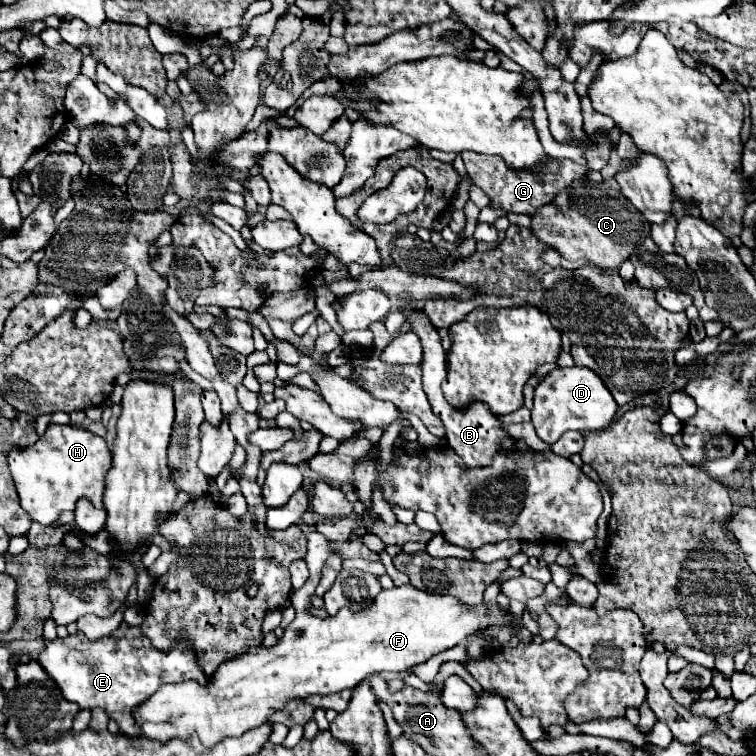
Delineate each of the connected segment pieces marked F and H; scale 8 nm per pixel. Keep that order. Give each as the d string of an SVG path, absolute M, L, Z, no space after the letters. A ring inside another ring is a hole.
M317 531L307 533L305 537L307 537L305 563L309 567L311 577L301 589L291 593L291 603L295 605L295 619L285 629L283 637L277 639L273 647L265 647L265 645L251 647L249 651L243 651L227 659L209 677L207 685L201 685L195 679L175 683L175 685L163 685L157 693L153 693L147 701L143 701L139 707L131 711L135 725L139 727L141 739L167 743L171 739L189 739L197 733L197 737L201 739L205 747L213 747L225 737L239 737L245 731L267 723L269 715L281 711L291 699L305 699L315 693L327 695L327 693L335 693L343 689L353 689L363 679L379 671L405 671L415 663L423 663L429 657L459 645L467 635L475 633L477 629L487 629L491 625L501 625L505 621L511 621L511 627L515 627L513 615L501 611L499 603L493 603L491 607L487 603L481 603L479 607L467 607L465 603L461 603L459 599L451 595L445 595L445 597L431 595L411 585L401 585L397 589L381 591L375 597L375 603L371 603L369 607L361 611L351 611L349 607L345 607L345 609L339 609L339 613L333 617L325 617L325 619L315 617L311 613L311 593L315 593L325 561L331 555L341 555L341 553L335 551L331 547L331 541Z
M49 425L35 445L23 449L13 447L7 459L21 507L33 521L49 525L63 511L73 511L81 497L87 497L95 507L103 507L105 475L111 467L111 451L103 437L95 437L79 425Z

